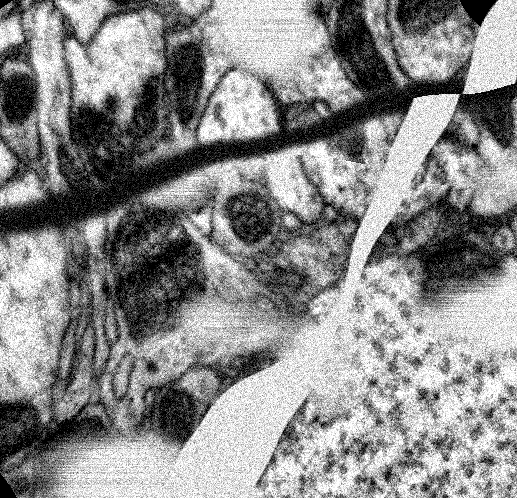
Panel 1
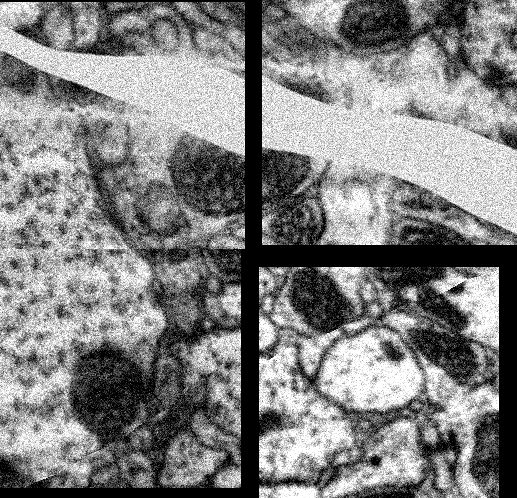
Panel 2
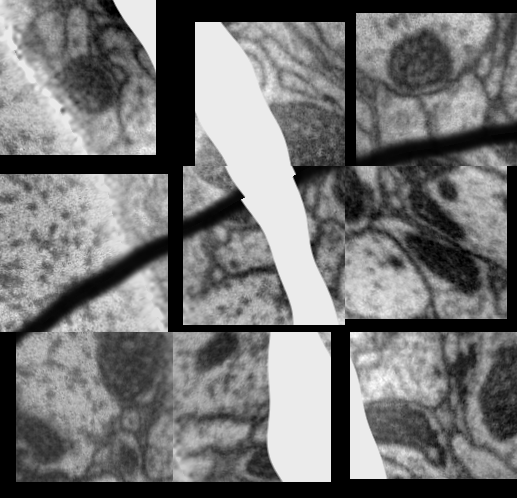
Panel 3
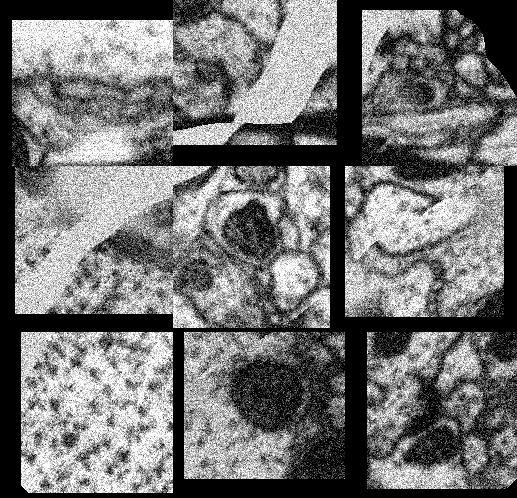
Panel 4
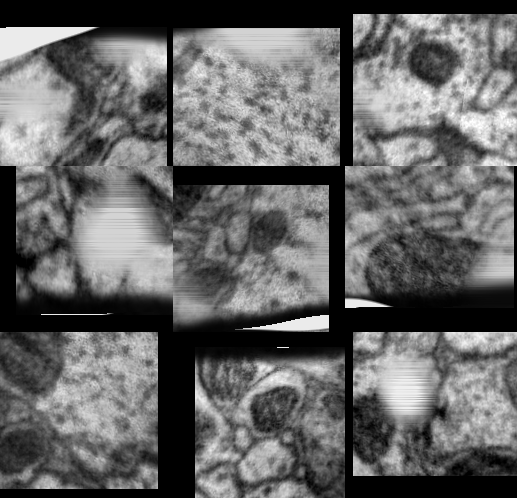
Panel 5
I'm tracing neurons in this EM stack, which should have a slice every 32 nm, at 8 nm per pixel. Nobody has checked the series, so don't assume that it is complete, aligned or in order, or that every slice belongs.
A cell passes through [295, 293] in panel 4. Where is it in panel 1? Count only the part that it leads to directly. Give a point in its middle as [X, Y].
[287, 184]

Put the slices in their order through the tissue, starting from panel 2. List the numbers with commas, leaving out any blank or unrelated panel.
2, 3, 1, 5, 4

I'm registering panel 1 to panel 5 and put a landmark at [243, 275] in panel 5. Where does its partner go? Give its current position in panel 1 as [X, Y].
[264, 487]

